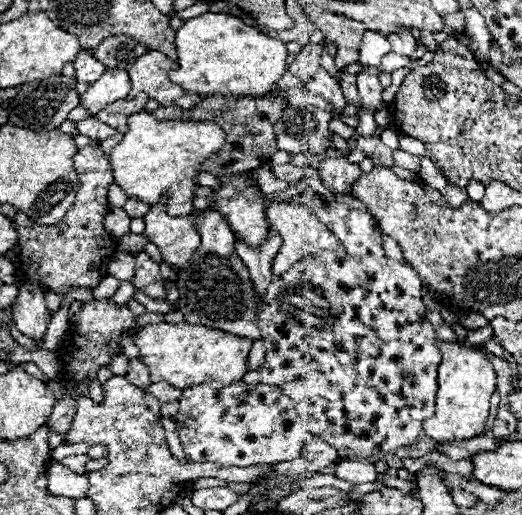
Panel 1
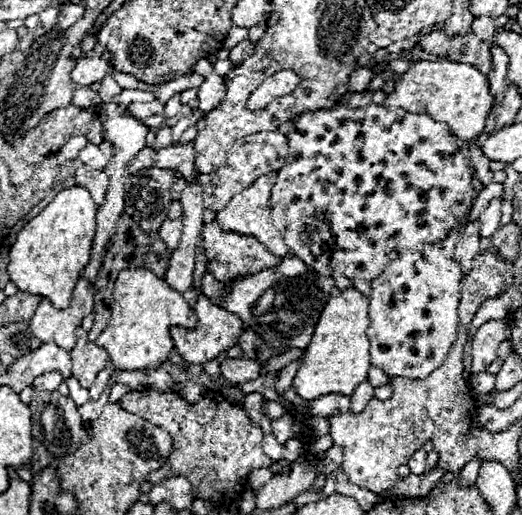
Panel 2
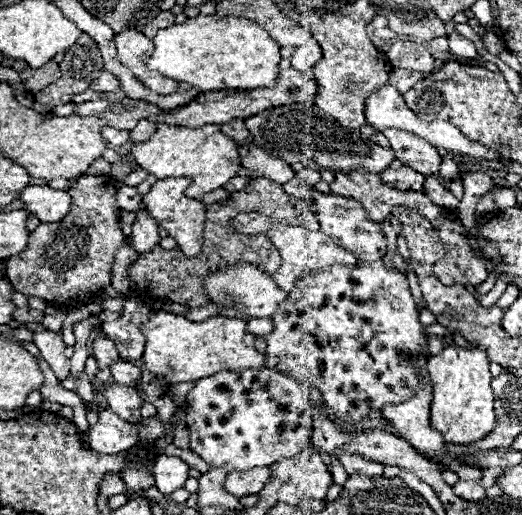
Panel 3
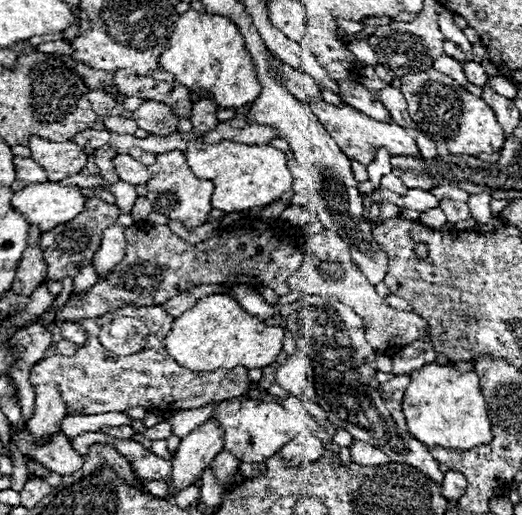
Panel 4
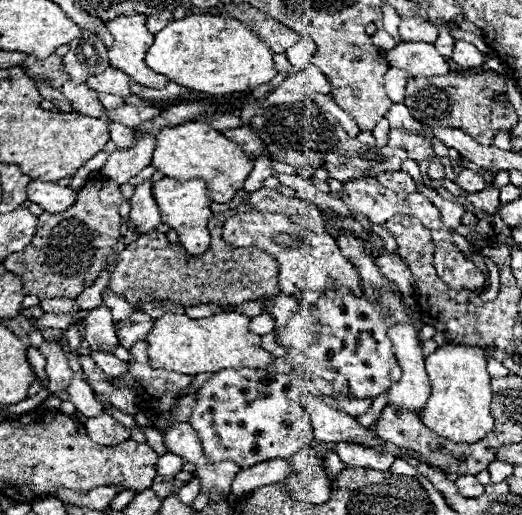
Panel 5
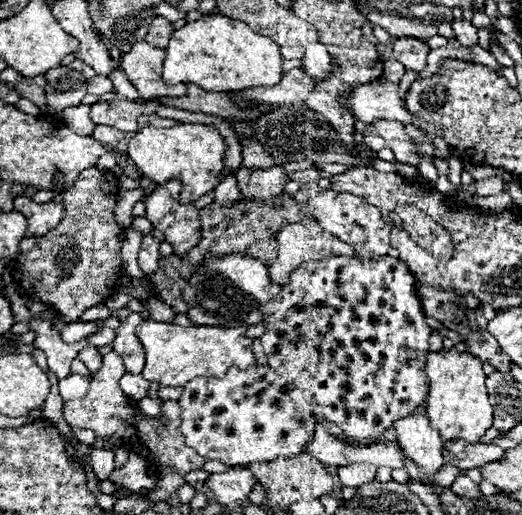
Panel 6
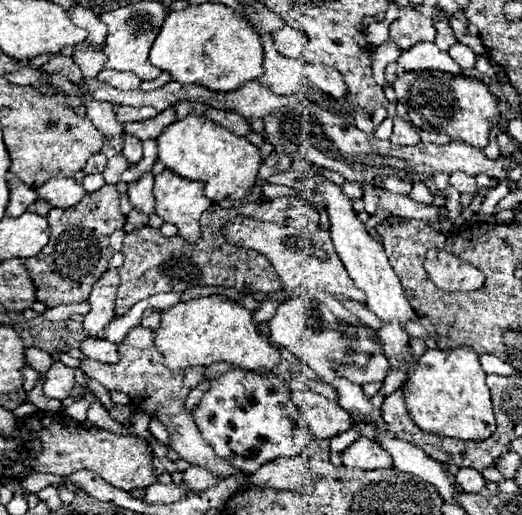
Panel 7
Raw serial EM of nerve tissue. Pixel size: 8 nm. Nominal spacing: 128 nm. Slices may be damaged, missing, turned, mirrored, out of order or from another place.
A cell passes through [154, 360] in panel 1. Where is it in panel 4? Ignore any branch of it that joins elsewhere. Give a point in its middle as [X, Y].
[217, 335]

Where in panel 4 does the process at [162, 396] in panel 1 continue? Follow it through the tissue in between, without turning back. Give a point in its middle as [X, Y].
[76, 335]

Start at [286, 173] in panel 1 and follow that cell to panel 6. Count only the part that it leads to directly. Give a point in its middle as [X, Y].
[255, 157]

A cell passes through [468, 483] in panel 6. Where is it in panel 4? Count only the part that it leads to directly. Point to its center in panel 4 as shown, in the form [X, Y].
[454, 487]

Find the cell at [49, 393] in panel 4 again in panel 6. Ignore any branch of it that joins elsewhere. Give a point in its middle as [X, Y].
[60, 356]

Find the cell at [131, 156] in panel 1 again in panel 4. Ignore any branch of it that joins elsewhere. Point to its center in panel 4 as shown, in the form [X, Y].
[244, 177]

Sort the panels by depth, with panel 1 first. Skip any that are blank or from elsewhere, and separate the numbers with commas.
1, 2, 6, 3, 5, 7, 4

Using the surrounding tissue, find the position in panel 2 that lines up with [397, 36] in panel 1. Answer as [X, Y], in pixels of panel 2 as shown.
[77, 74]

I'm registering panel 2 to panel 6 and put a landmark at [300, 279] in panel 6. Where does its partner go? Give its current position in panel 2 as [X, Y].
[292, 227]

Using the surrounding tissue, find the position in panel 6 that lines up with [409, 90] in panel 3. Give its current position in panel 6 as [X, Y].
[412, 90]

